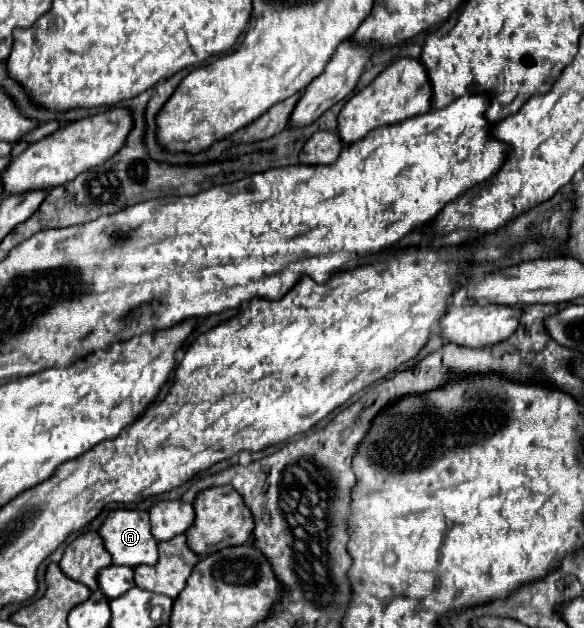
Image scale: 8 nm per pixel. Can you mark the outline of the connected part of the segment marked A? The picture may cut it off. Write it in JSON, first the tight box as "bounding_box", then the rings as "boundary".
{"bounding_box":[99,510,157,566],"boundary":[[[113,510],[99,530],[105,548],[113,556],[113,564],[153,566],[157,562],[157,540],[151,536],[149,512]]]}

